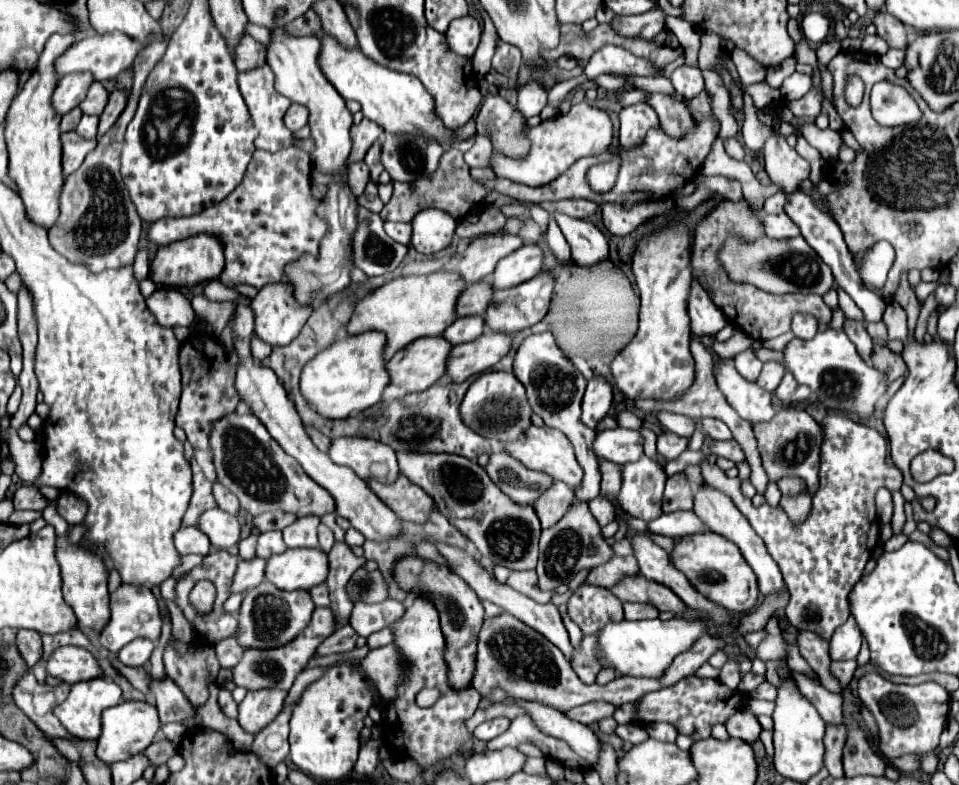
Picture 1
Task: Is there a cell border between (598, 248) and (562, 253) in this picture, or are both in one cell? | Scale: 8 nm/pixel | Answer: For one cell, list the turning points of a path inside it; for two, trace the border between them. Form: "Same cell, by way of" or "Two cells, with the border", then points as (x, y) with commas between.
Two cells, with the border (552, 218), (558, 223), (564, 238), (566, 238), (567, 243), (570, 245), (572, 260)

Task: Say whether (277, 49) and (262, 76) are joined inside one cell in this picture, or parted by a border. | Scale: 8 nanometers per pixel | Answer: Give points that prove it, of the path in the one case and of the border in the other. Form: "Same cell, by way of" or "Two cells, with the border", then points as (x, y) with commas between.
Two cells, with the border (267, 63), (272, 72), (274, 72), (275, 85), (278, 92), (287, 96), (293, 103)

